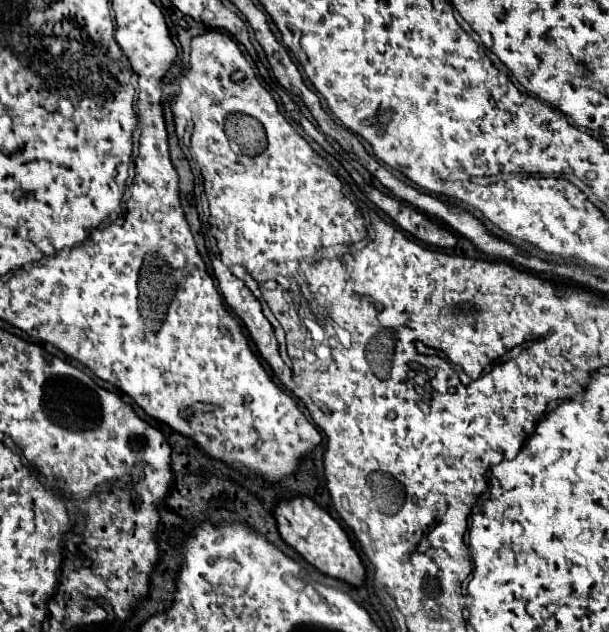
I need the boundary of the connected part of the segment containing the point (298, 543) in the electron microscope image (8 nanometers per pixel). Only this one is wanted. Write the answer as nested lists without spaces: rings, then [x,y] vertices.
[[[296,497],[294,501],[280,501],[274,507],[274,515],[278,521],[278,531],[282,539],[296,551],[300,553],[312,567],[316,567],[320,573],[346,581],[354,587],[360,587],[364,583],[364,565],[354,551],[346,531],[324,511],[318,507],[312,499],[308,497]]]

